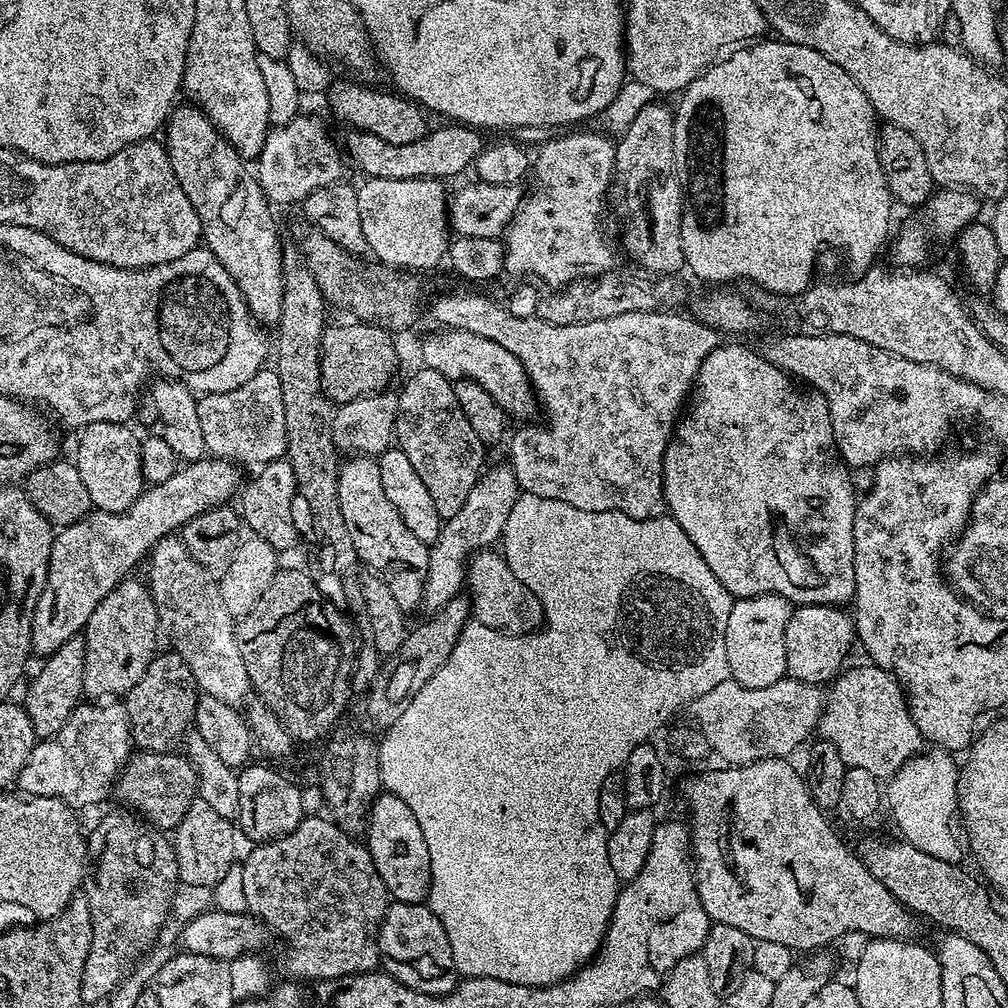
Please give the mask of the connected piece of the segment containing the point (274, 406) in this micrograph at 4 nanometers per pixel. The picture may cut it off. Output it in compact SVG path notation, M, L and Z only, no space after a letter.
M271 367L260 369L254 378L242 382L238 390L229 392L205 392L196 401L198 406L198 423L202 425L202 438L206 438L208 452L215 459L231 460L237 466L256 464L263 466L281 459L287 453L286 413L282 400L282 382L279 374Z

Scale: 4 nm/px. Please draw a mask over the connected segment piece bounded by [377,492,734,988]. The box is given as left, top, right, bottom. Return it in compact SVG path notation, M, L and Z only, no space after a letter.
M521 492L520 497L514 502L514 507L510 510L510 518L506 518L502 537L503 544L504 561L510 566L510 570L514 570L518 582L522 582L538 598L538 602L542 602L543 628L528 632L525 636L511 636L505 632L490 630L490 626L482 626L475 622L467 624L462 630L454 650L450 650L450 658L446 658L442 670L438 670L438 674L434 674L434 678L430 678L430 682L426 682L426 686L422 686L422 690L418 690L418 694L414 694L414 702L410 702L409 708L402 713L402 718L398 718L398 722L394 722L394 726L390 726L379 737L378 766L380 767L380 782L383 791L392 792L398 798L402 798L402 802L406 802L406 806L410 806L410 814L414 814L416 824L422 826L422 838L426 838L426 850L430 854L430 874L432 875L426 903L428 909L438 918L438 922L442 922L442 930L446 930L446 938L450 938L450 950L454 954L454 966L457 973L464 978L470 976L498 978L502 982L510 982L527 988L544 988L547 984L558 984L566 977L573 976L579 968L595 956L596 951L600 949L600 943L604 941L604 932L612 920L612 911L622 887L622 882L610 867L610 854L608 853L610 830L606 826L602 826L602 822L598 818L598 794L602 790L602 782L606 782L606 778L611 772L621 771L624 763L630 758L630 750L634 750L639 744L649 743L653 739L652 732L658 731L660 727L663 729L669 723L667 720L671 718L676 708L683 709L698 698L702 698L702 694L706 694L706 690L714 690L714 686L729 679L728 663L726 662L726 621L730 619L734 598L726 590L726 586L722 586L722 582L718 582L718 578L714 578L710 566L706 566L706 562L702 558L702 554L698 554L694 542L690 542L686 530L682 530L682 526L678 526L678 522L668 514L656 516L652 520L635 520L621 512L578 510L578 506L570 506L566 502L558 502L554 498L542 498L538 494Z

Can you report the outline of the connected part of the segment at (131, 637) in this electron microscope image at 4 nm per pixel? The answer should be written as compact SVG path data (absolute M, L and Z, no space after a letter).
M126 578L90 614L83 630L86 666L82 670L83 695L92 702L104 702L107 696L123 698L146 674L150 662L158 655L156 639L162 629L154 606L152 589L143 579Z

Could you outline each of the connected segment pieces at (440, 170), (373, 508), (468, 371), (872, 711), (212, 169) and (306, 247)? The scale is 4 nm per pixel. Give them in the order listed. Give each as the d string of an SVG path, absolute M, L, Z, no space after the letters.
M448 122L445 125L445 128L433 127L418 142L406 142L402 146L382 142L382 138L374 138L374 134L352 130L347 133L346 156L368 178L437 179L444 182L447 176L460 176L467 168L469 171L486 147L486 140L480 137L483 135L477 129L459 122Z
M353 455L345 460L339 465L338 500L359 563L364 566L369 564L372 567L369 569L372 570L384 570L380 568L392 564L392 576L387 577L388 585L390 590L394 590L394 598L398 598L398 606L402 611L412 614L412 611L416 607L419 609L422 604L429 545L414 538L414 534L406 530L398 510L394 510L394 502L386 498L382 487L382 474L378 470L378 459Z
M448 328L432 332L420 344L420 356L423 367L442 374L447 380L473 380L502 406L502 410L509 416L517 416L520 422L528 422L538 412L538 393L533 388L522 362L498 346L498 342L490 342L490 338L482 338L478 334L470 334L466 330Z
M864 662L861 668L850 668L841 671L831 681L830 691L824 702L824 713L820 715L819 739L829 740L848 767L870 770L870 774L878 778L891 778L907 760L920 755L926 741L914 722L912 711L908 709L908 697L904 695L903 686L892 675L871 662Z
M177 107L166 121L166 131L162 140L168 149L170 166L186 198L190 198L190 206L194 206L198 214L203 243L212 251L214 258L222 262L226 274L234 278L242 298L248 304L252 319L264 326L276 326L282 310L284 244L276 233L276 220L272 217L273 205L264 197L260 181L250 171L249 165L248 168L244 165L247 164L245 157L234 150L234 146L213 126L201 108L187 107Z
M309 231L309 236L302 241L302 251L306 266L314 276L318 284L318 290L324 296L329 305L341 308L344 312L349 312L349 317L365 324L378 324L381 328L395 330L395 328L408 328L416 320L418 306L420 304L420 284L415 280L417 278L412 274L401 274L396 270L389 270L384 266L375 266L376 268L364 268L363 259L357 258L353 253L342 250L330 238L326 238L321 232Z

